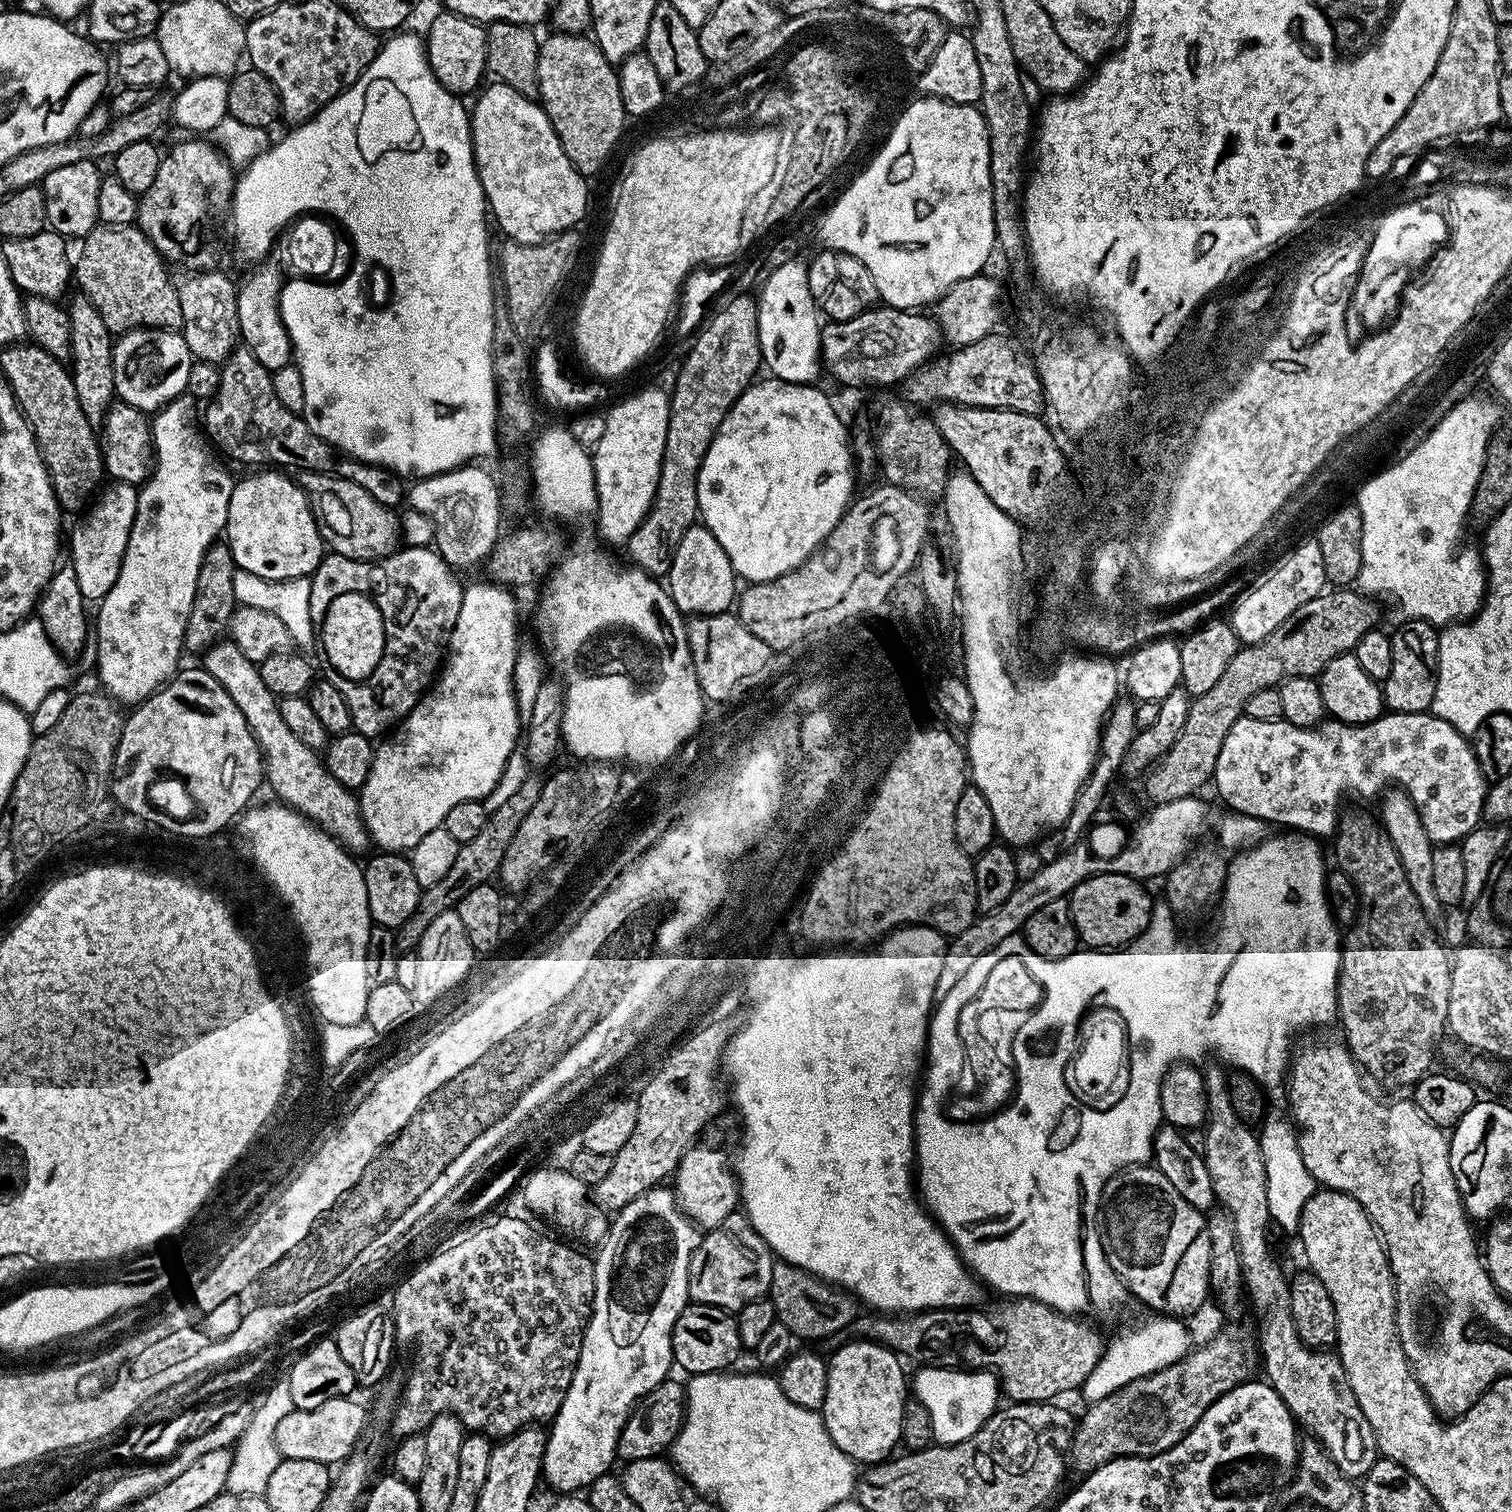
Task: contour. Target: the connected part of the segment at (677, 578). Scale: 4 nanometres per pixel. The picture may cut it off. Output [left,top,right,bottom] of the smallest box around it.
[666,526,738,618]

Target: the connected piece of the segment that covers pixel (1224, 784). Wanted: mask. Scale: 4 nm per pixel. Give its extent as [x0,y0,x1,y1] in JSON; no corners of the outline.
[1214,711,1489,845]

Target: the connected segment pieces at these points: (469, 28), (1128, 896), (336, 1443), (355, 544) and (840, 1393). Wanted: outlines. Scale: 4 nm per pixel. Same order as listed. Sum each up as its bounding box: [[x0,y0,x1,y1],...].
[[426,10,488,97],[1070,870,1154,950],[276,1396,366,1466],[298,471,402,560],[822,1339,910,1465]]

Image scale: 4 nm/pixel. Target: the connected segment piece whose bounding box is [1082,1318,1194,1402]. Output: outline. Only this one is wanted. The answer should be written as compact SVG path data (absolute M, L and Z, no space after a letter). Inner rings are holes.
M1180 1318L1152 1319L1156 1320L1148 1320L1145 1324L1140 1324L1137 1328L1132 1328L1129 1332L1114 1337L1113 1340L1111 1337L1107 1341L1104 1356L1082 1386L1085 1401L1091 1402L1106 1398L1122 1386L1143 1376L1154 1374L1188 1355L1194 1341L1192 1341L1191 1334L1188 1333L1187 1326L1184 1325L1187 1323Z

